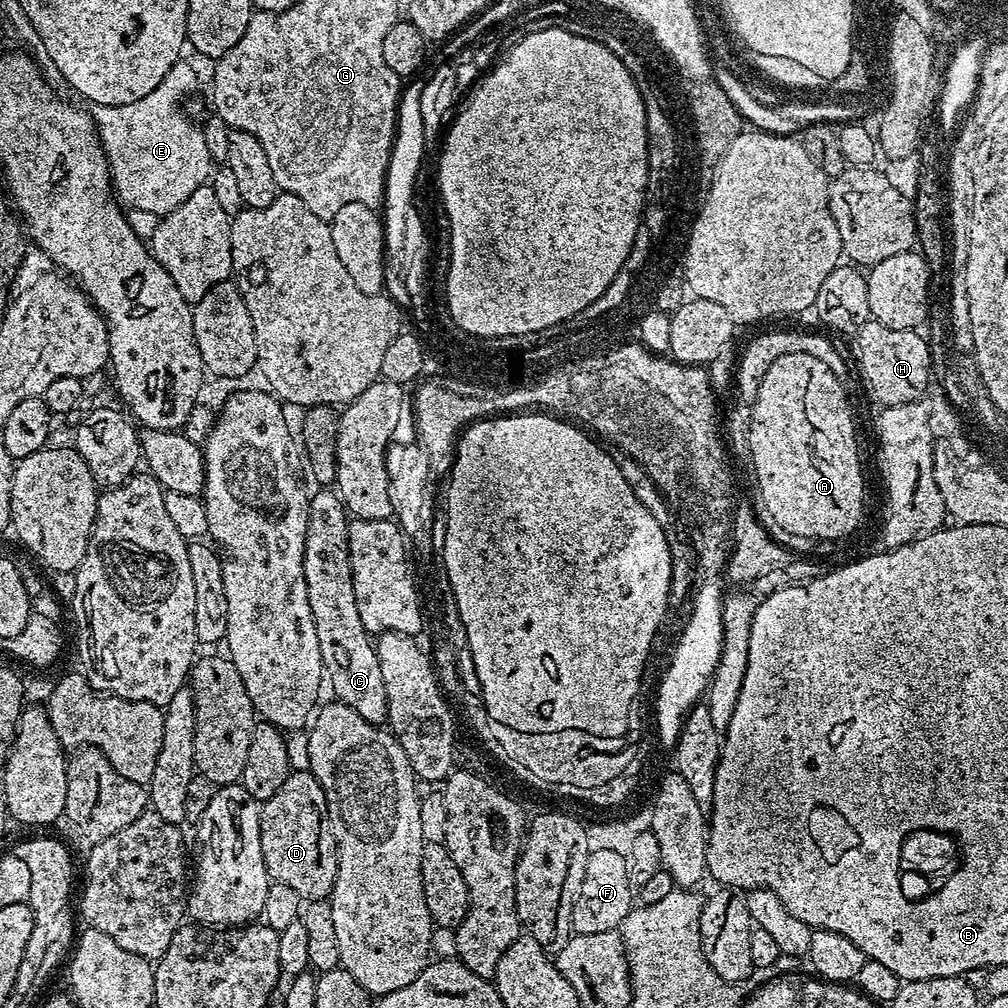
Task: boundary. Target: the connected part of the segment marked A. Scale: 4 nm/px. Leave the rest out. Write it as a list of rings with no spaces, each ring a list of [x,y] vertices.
[[[791,352],[782,354],[766,370],[766,378],[762,378],[762,386],[758,386],[755,402],[750,405],[752,417],[748,420],[748,452],[752,455],[752,468],[756,471],[756,484],[760,487],[760,500],[766,511],[772,515],[772,524],[782,526],[782,530],[790,530],[790,534],[802,534],[802,538],[818,538],[839,542],[848,536],[860,524],[864,516],[864,472],[860,469],[860,444],[856,441],[856,424],[852,421],[852,408],[848,405],[848,396],[844,393],[841,377],[835,376],[826,366],[826,362],[818,362],[808,352]]]

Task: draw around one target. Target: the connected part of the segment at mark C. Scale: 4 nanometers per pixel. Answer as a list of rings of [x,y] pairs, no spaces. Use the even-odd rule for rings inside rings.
[[[328,488],[318,491],[312,495],[307,522],[303,574],[310,610],[314,614],[314,626],[318,630],[324,671],[330,677],[330,684],[332,680],[332,692],[336,695],[333,697],[339,703],[362,714],[366,722],[383,725],[388,718],[386,681],[382,678],[373,633],[368,632],[362,622],[354,594],[348,540],[350,518],[343,500],[335,491]]]

